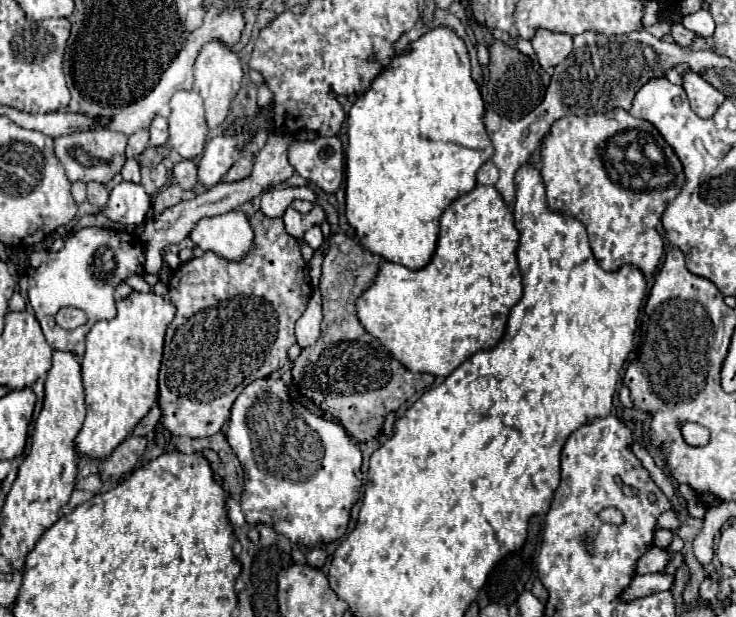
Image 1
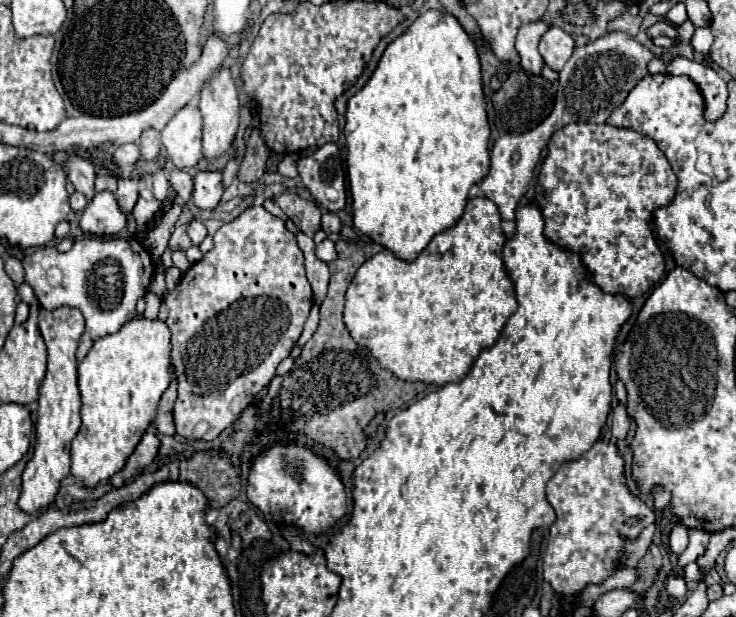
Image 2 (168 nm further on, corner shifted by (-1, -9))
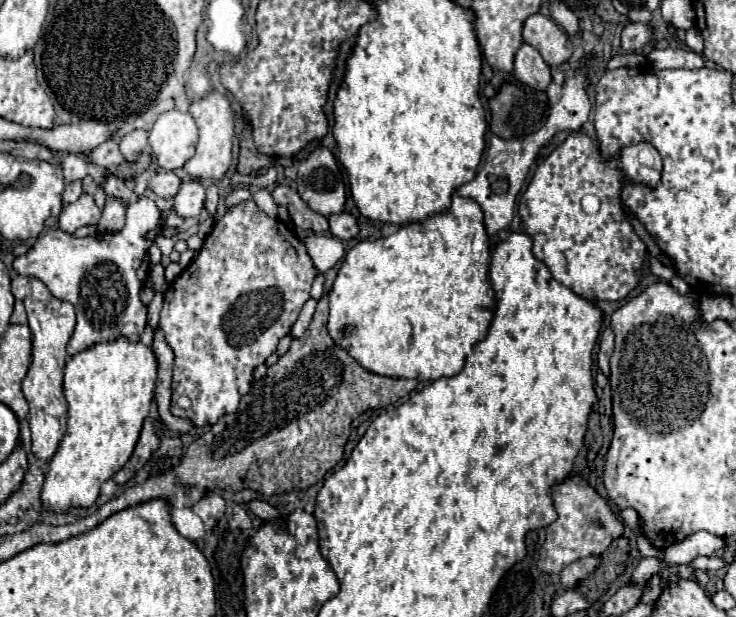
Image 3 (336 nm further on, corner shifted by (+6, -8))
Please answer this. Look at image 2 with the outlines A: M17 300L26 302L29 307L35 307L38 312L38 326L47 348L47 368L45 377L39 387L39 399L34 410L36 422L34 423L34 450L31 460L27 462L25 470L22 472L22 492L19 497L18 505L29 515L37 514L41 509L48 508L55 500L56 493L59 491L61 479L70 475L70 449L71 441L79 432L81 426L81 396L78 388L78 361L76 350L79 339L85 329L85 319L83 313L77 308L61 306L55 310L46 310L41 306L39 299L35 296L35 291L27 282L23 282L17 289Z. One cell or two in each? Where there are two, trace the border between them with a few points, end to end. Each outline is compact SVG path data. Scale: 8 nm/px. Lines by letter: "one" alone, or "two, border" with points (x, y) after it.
A: one

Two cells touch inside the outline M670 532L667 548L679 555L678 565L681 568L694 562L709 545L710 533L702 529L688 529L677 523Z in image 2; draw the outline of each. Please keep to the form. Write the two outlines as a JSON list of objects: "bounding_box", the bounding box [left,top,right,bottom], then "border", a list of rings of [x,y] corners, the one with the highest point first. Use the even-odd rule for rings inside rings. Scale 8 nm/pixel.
[{"bounding_box":[667,523,689,555],"border":[[[677,523],[670,532],[667,548],[670,548],[675,554],[681,555],[689,545],[688,528],[684,528],[681,523]]]},{"bounding_box":[678,529,710,568],"border":[[[688,529],[689,545],[681,555],[679,555],[678,565],[683,568],[690,562],[694,562],[699,555],[705,552],[709,545],[710,533],[702,529]]]}]

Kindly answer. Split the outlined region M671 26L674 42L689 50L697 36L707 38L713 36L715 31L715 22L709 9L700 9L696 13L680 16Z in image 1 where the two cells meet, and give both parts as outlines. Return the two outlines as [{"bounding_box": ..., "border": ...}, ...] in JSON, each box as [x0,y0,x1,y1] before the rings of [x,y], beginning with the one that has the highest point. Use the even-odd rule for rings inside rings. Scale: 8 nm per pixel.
[{"bounding_box":[679,9,715,38],"border":[[[700,9],[696,13],[680,16],[679,21],[682,22],[686,29],[696,33],[698,37],[707,38],[713,36],[715,31],[715,22],[709,9]]]},{"bounding_box":[671,20,697,50],"border":[[[674,20],[671,26],[671,37],[674,42],[680,45],[680,47],[685,47],[685,49],[690,50],[690,47],[692,47],[694,43],[694,39],[697,38],[696,33],[686,29],[679,20]]]}]

